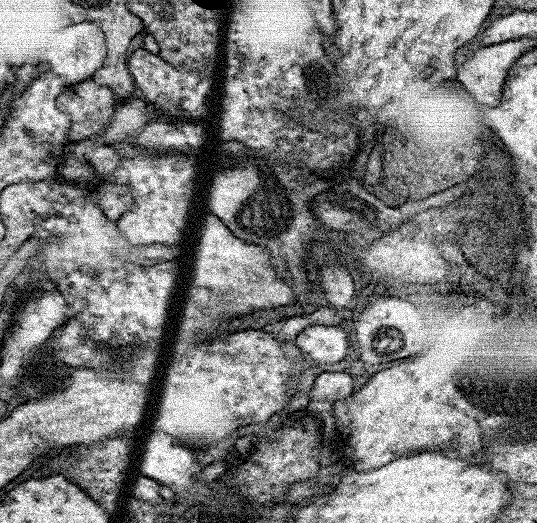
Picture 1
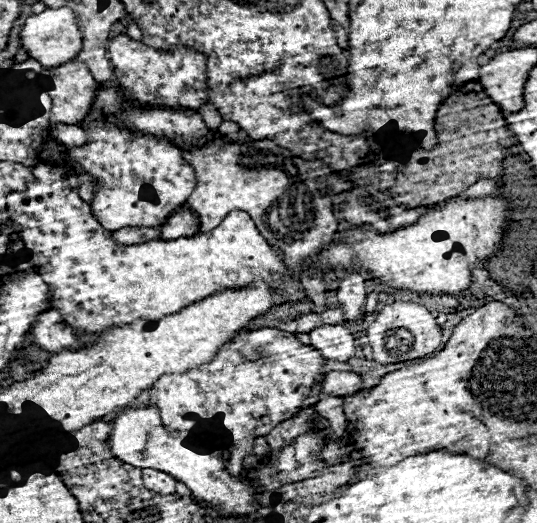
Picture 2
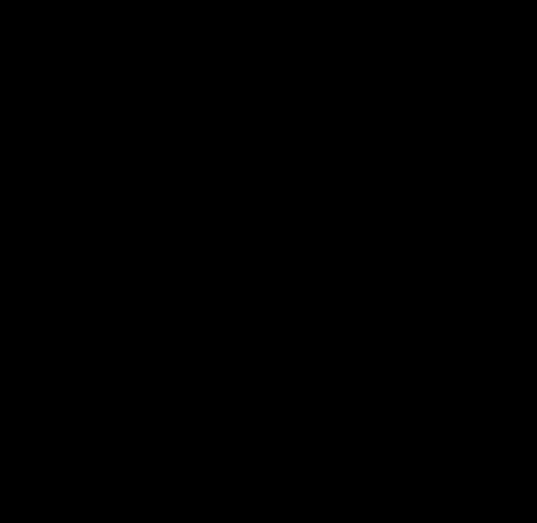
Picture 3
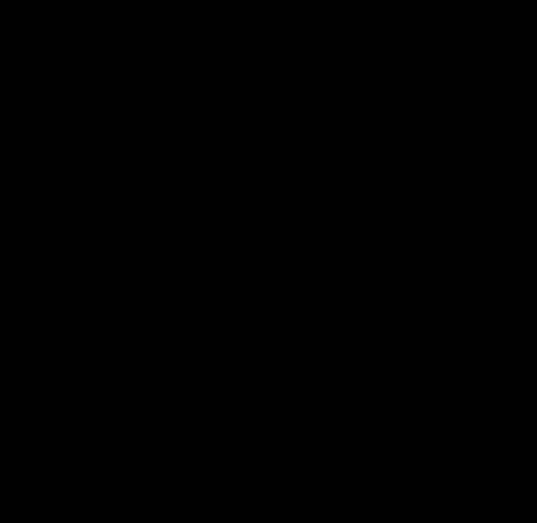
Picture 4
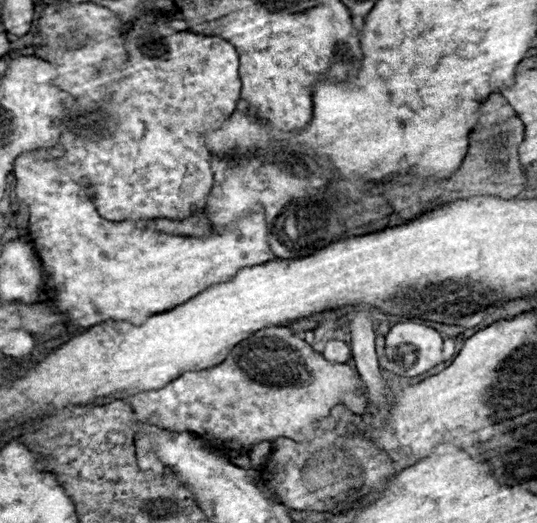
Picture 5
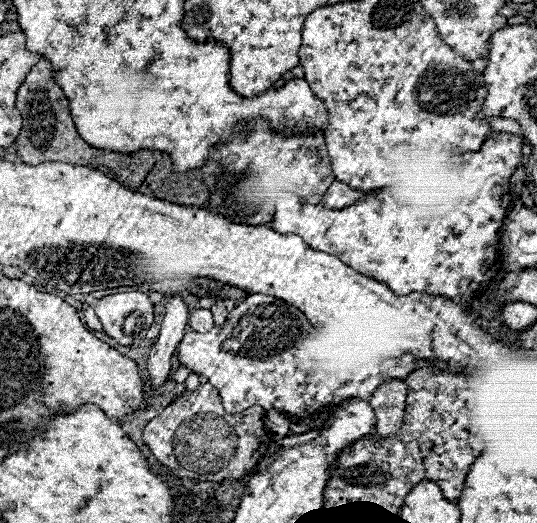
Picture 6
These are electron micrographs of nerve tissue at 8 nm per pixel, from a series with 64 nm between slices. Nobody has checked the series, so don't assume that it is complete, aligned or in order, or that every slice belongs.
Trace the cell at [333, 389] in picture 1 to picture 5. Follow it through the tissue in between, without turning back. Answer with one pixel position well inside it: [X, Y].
[354, 403]

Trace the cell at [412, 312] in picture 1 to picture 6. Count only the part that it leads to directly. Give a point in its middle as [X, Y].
[111, 310]

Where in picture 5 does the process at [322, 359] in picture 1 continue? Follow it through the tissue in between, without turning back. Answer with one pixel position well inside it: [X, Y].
[336, 352]

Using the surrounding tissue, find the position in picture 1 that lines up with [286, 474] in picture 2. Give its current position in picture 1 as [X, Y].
[275, 476]

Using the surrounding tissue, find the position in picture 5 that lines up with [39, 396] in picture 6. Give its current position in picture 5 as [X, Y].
[499, 429]

